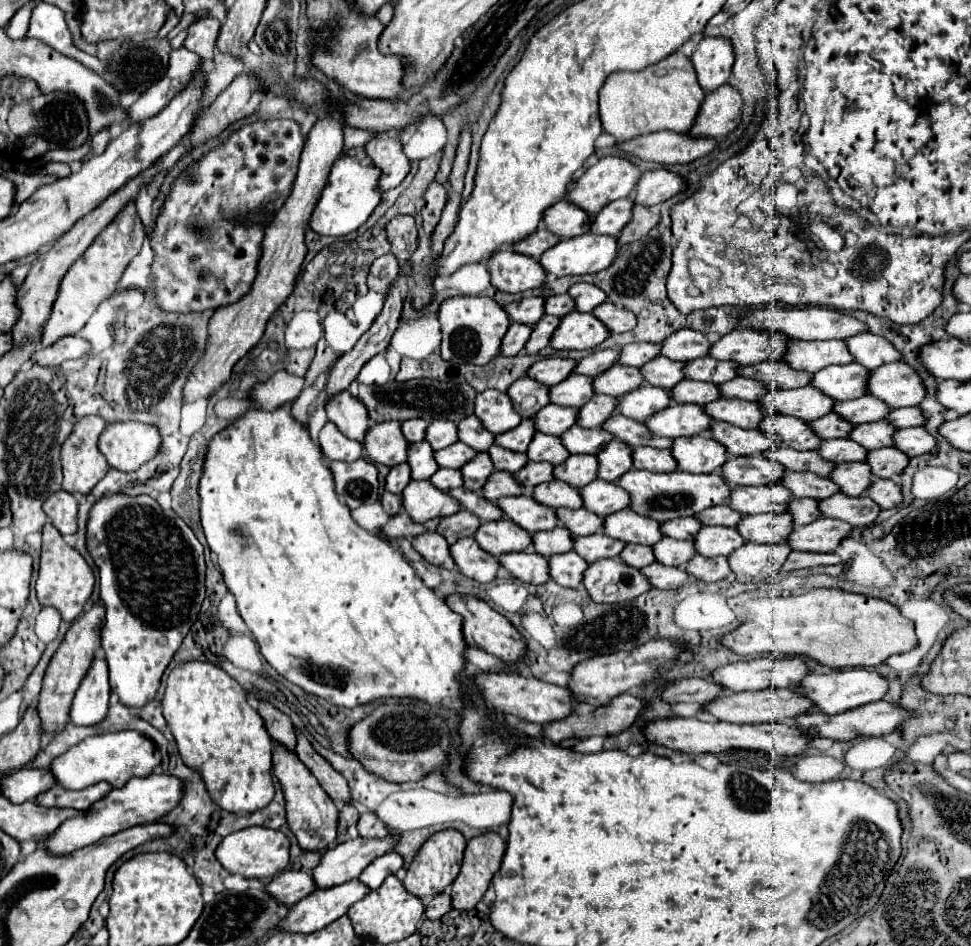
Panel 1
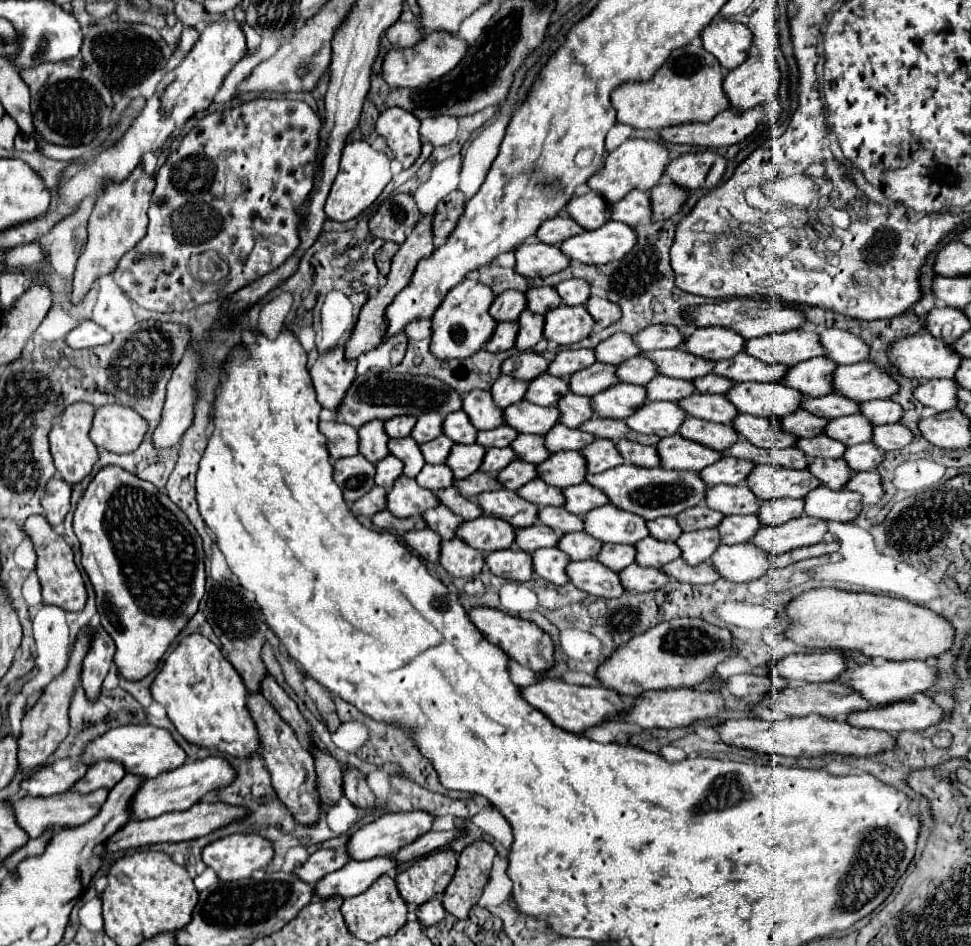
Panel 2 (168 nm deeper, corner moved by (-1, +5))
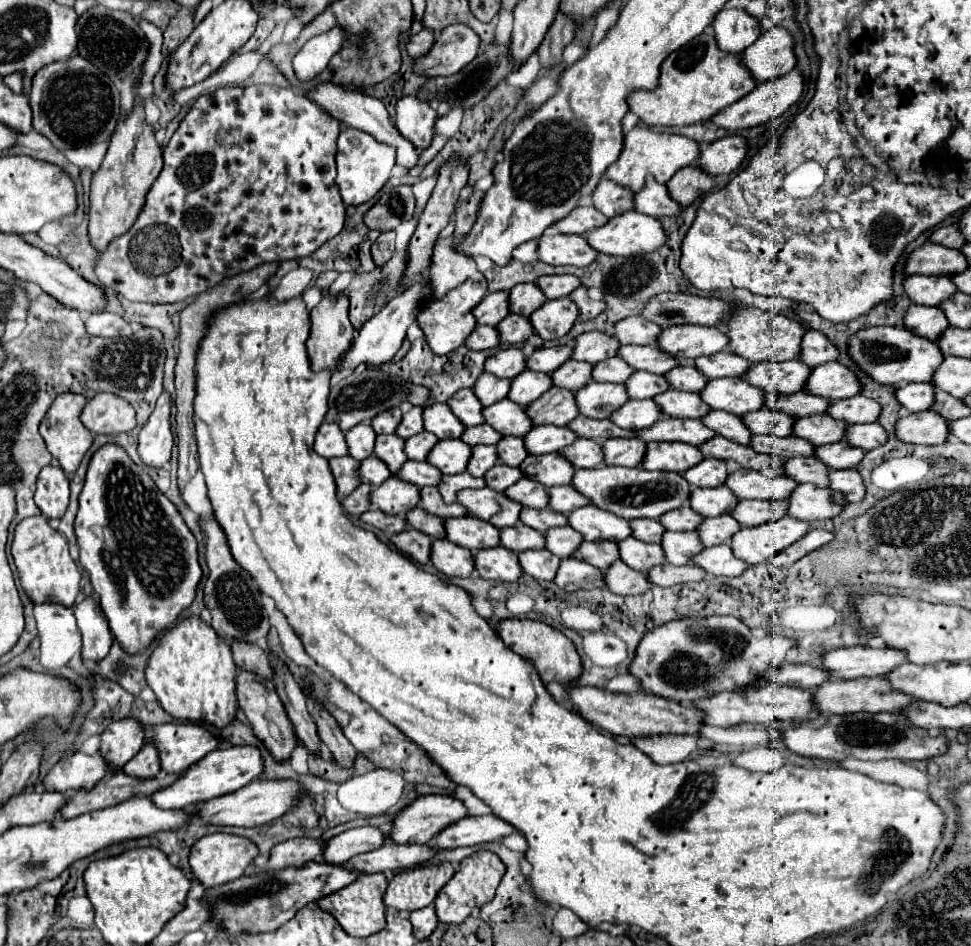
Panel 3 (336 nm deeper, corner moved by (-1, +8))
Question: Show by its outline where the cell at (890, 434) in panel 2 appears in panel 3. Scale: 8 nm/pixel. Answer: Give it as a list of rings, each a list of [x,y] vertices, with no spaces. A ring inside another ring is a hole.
[[[872,422],[872,424],[854,424],[854,426],[848,428],[846,442],[856,446],[856,448],[874,450],[874,448],[882,446],[884,442],[888,442],[888,432],[884,432],[884,428],[880,428],[878,422]]]

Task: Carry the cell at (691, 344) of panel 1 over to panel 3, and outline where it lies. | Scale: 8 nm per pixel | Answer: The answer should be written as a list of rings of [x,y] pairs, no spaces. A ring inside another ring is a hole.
[[[630,316],[614,326],[614,336],[620,344],[656,344],[662,330],[658,324],[644,320],[644,316]]]

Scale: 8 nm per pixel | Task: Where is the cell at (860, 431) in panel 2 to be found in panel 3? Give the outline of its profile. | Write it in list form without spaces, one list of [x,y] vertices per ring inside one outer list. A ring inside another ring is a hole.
[[[816,414],[796,420],[794,434],[810,440],[814,446],[824,446],[844,440],[844,428],[848,428],[848,424],[842,420],[832,420],[828,414]]]

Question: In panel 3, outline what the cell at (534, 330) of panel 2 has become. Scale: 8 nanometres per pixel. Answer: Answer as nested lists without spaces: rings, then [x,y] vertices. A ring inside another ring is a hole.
[[[508,314],[496,328],[500,332],[500,340],[508,344],[522,344],[528,340],[528,336],[534,334],[530,318],[516,314]]]

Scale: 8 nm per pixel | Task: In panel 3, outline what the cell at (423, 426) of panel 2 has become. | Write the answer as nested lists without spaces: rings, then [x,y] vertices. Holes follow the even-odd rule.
[[[414,406],[414,408],[410,408],[410,410],[404,414],[404,418],[402,418],[400,428],[396,430],[396,434],[402,436],[404,440],[408,440],[410,436],[416,436],[416,432],[422,432],[422,430],[424,430],[422,424],[424,424],[422,408],[420,408],[420,406]]]

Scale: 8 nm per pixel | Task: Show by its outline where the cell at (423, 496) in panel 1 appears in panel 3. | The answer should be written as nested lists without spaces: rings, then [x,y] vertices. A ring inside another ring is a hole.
[[[390,476],[382,486],[372,490],[370,500],[386,514],[406,514],[420,504],[420,488],[398,476]]]

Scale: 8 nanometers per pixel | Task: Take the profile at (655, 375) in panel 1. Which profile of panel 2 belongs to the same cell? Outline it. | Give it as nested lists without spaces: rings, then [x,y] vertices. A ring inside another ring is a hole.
[[[636,355],[632,359],[626,359],[624,363],[620,363],[616,367],[616,377],[622,383],[634,383],[634,385],[644,385],[648,383],[648,379],[652,379],[656,375],[656,367],[652,367],[652,363],[648,363],[648,359]]]

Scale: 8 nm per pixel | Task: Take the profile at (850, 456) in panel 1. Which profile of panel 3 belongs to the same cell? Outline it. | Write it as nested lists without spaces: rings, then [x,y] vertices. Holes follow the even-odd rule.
[[[752,436],[752,448],[756,452],[766,452],[778,458],[792,458],[792,456],[814,456],[816,446],[808,444],[808,440],[800,440],[798,436]]]

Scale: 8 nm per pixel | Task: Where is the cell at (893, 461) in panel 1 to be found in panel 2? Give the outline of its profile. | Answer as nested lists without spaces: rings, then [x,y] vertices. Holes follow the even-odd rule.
[[[860,443],[848,447],[842,459],[852,471],[872,471],[882,461],[882,455],[884,453],[878,447],[872,447],[872,443]]]

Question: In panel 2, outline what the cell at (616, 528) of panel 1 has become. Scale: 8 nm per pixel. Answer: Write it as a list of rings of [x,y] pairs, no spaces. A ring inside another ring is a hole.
[[[610,503],[586,513],[584,531],[602,543],[628,543],[628,545],[634,545],[648,535],[644,519],[620,511]]]

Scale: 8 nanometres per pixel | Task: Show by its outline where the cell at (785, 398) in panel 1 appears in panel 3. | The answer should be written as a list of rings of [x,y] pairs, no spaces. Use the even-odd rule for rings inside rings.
[[[716,378],[706,384],[700,392],[702,400],[712,410],[724,410],[736,416],[744,416],[748,412],[764,408],[764,400],[768,400],[768,392],[760,392],[760,388],[752,388],[742,378]]]

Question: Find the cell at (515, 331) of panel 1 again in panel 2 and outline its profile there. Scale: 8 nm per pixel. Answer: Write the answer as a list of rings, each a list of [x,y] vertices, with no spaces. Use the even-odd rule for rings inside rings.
[[[498,323],[492,333],[492,339],[486,341],[484,349],[490,353],[508,351],[512,349],[514,341],[516,341],[516,323]]]

